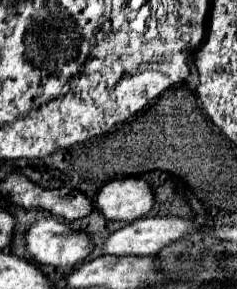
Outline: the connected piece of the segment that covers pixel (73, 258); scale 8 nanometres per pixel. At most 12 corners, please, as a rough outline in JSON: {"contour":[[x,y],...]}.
{"contour":[[53,217],[27,229],[41,267],[75,267],[93,249],[83,231]]}

